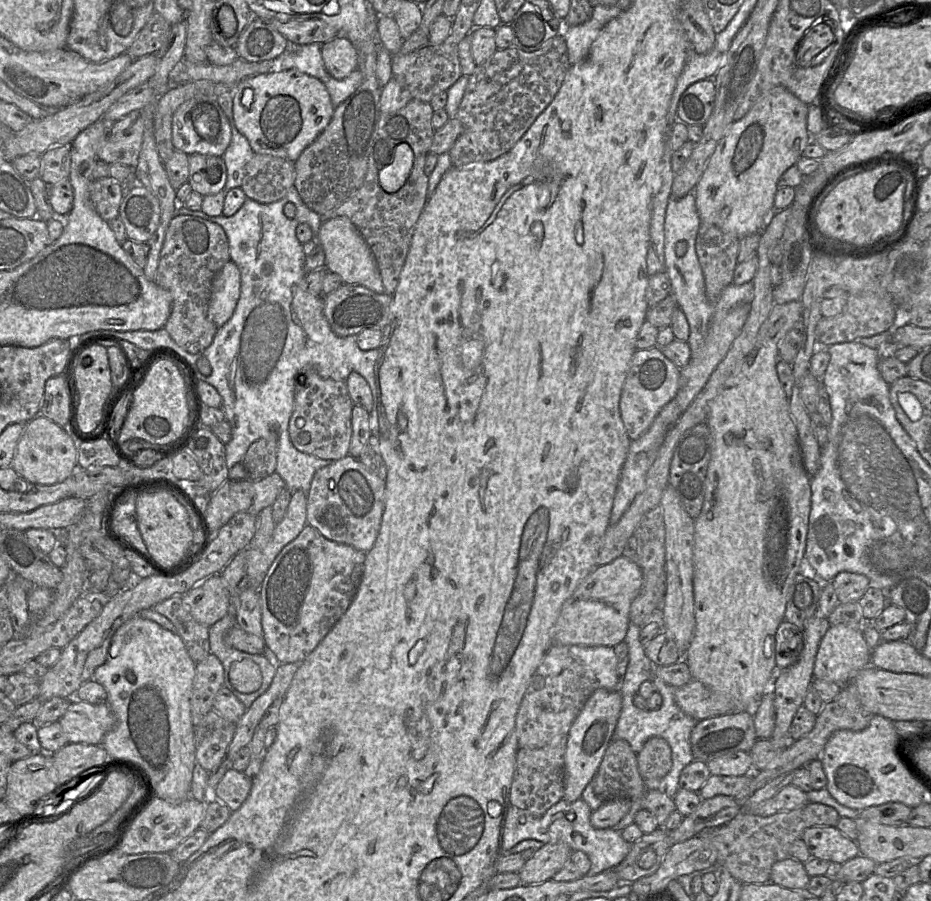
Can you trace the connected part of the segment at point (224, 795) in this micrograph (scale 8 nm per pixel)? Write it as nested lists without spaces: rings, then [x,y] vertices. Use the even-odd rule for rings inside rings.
[[[229,768],[213,790],[213,799],[226,805],[231,812],[238,810],[247,799],[252,779],[243,772]]]

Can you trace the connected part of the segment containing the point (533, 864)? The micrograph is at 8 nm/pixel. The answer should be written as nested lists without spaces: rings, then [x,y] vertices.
[[[547,843],[536,850],[533,856],[525,861],[518,872],[521,884],[539,884],[550,880],[559,872],[574,852],[563,843]]]

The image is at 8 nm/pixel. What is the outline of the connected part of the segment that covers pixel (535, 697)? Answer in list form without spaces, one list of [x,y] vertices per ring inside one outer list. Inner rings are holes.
[[[552,645],[550,649],[546,652],[543,660],[537,667],[536,671],[534,672],[530,680],[530,683],[526,689],[526,692],[522,698],[522,701],[520,703],[520,706],[516,715],[516,732],[517,732],[519,749],[520,748],[531,748],[531,749],[542,748],[548,745],[557,736],[567,735],[571,728],[572,723],[574,722],[575,718],[583,708],[589,696],[595,690],[600,688],[604,688],[607,690],[619,689],[620,679],[621,677],[618,675],[618,672],[617,672],[617,658],[616,658],[613,647],[584,646],[584,645]]]

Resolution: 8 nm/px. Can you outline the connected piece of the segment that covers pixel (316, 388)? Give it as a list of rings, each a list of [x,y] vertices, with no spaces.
[[[302,368],[300,373],[306,375],[299,376],[295,384],[294,407],[288,427],[292,444],[297,450],[322,459],[344,458],[349,455],[354,406],[346,382],[322,378],[313,368]]]

